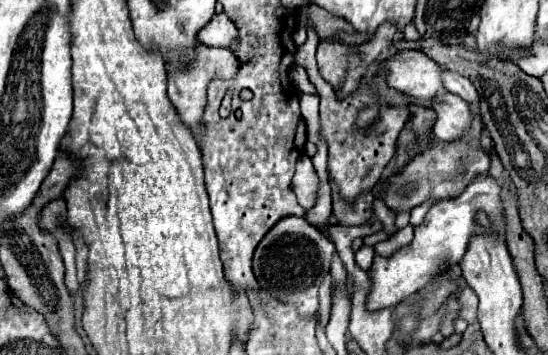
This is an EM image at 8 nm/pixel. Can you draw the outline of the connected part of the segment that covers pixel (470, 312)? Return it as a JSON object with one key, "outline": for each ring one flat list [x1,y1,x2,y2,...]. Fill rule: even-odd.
{"outline":[[460,277,460,283,464,283,464,289,454,293,452,297,460,299,462,301,462,311,460,311,460,319,466,319,468,323,474,323,476,321,476,309,478,309,478,297,476,293,466,285,466,281]]}

